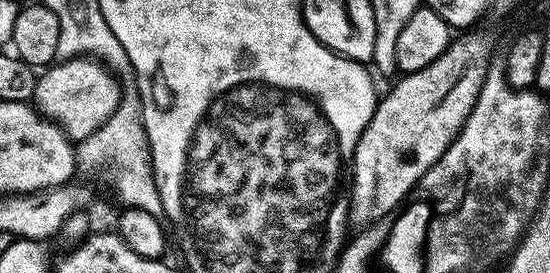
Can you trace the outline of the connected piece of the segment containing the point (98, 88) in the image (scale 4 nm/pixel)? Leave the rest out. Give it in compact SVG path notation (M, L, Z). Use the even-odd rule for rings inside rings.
M72 57L68 61L57 60L37 76L34 105L45 117L55 121L73 142L79 143L108 122L120 106L121 96L121 82L105 62L91 57Z

